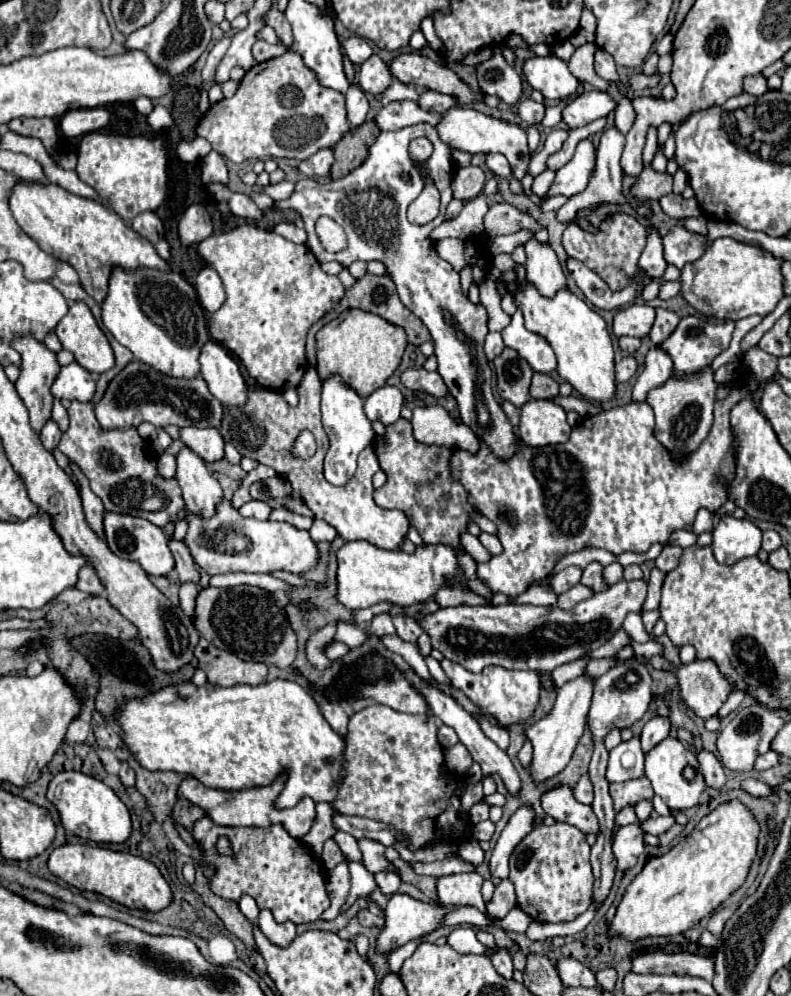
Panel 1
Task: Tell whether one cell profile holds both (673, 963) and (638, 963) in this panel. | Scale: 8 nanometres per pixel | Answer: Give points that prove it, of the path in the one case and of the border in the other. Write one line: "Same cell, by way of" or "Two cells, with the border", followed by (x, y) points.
Same cell, by way of (655, 959)

